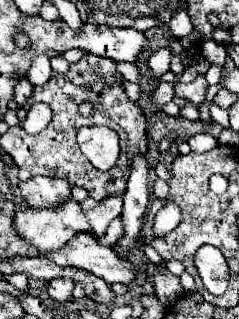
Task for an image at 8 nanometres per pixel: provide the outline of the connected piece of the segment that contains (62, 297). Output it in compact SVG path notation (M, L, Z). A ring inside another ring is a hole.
M54 278L48 282L48 294L56 302L66 302L70 300L74 286L75 282L70 278Z

